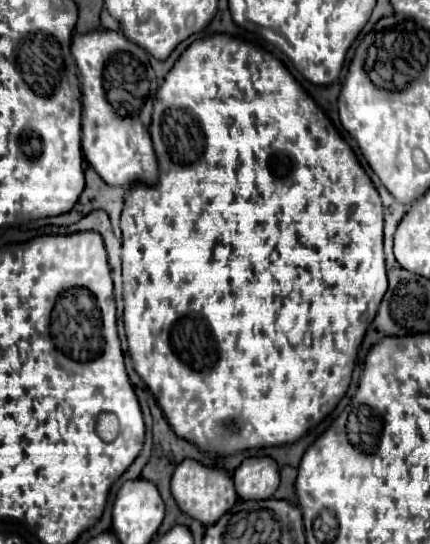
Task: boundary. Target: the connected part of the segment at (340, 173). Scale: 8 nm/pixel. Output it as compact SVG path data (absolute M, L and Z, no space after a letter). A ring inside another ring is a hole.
M212 35L208 39L198 39L180 55L180 59L174 63L174 67L170 69L170 73L166 75L164 83L158 89L158 97L154 101L154 115L152 115L150 135L152 135L156 157L158 157L160 179L158 179L158 183L154 187L132 185L128 189L128 193L126 193L126 205L124 205L122 211L124 327L126 327L128 351L130 351L130 357L134 361L134 369L144 379L144 383L148 385L152 395L156 397L156 401L158 401L168 425L174 429L174 433L178 437L190 441L192 445L196 445L204 453L220 453L220 455L228 453L228 455L234 455L234 453L244 451L244 449L274 447L274 445L294 443L306 433L306 429L318 425L338 405L338 401L344 397L344 393L346 393L346 389L350 385L350 379L352 379L352 371L354 371L355 361L360 343L364 339L364 333L366 333L368 325L372 323L384 293L386 293L386 266L383 244L384 208L380 195L378 195L376 187L372 185L370 177L366 175L366 171L360 167L354 151L336 133L334 125L330 123L330 119L324 115L321 109L318 109L318 105L312 97L296 83L292 73L272 53L264 53L256 45L252 45L248 41L238 41L238 39L230 37L230 35Z

